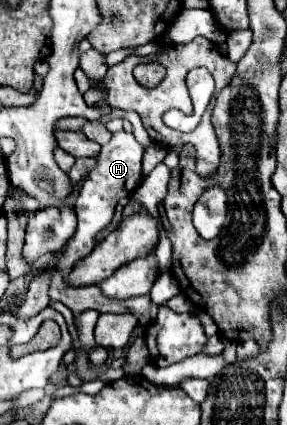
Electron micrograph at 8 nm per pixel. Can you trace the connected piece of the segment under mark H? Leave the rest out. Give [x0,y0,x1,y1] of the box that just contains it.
[60,131,144,275]

